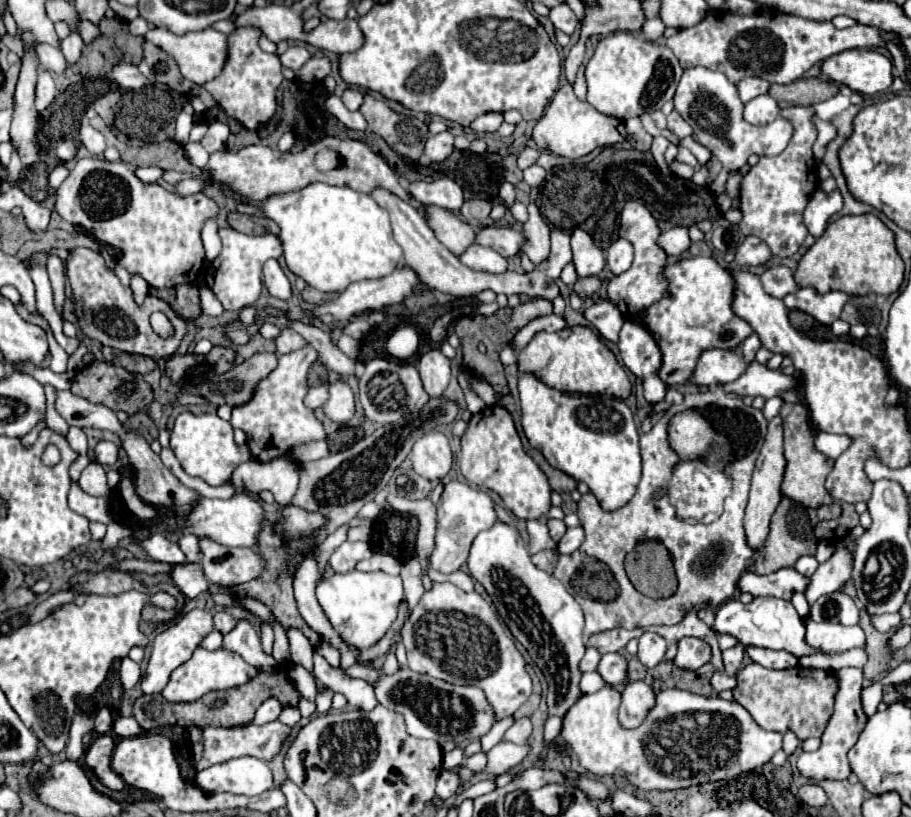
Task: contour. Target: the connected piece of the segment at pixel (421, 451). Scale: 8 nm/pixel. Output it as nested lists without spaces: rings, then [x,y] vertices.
[[[431,430],[413,444],[413,470],[427,480],[441,480],[453,464],[453,452],[443,432]]]

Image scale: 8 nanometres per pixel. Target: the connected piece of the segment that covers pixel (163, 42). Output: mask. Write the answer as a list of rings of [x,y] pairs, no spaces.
[[[151,28],[145,34],[145,40],[149,40],[157,48],[163,48],[169,56],[173,56],[175,62],[179,64],[181,74],[195,84],[203,84],[207,80],[213,80],[221,72],[225,56],[227,56],[227,34],[221,34],[213,28],[205,28],[199,32],[187,32],[183,36],[177,36],[165,28]]]

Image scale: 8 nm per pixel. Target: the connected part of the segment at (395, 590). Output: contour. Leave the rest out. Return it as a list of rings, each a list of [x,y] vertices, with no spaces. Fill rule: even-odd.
[[[351,570],[345,574],[333,574],[317,586],[317,600],[329,616],[333,628],[347,644],[357,648],[369,648],[385,636],[385,632],[395,622],[403,596],[401,576],[391,576],[385,572]]]

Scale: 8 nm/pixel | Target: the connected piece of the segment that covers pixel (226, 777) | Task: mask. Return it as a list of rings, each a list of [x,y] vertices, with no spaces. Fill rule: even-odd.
[[[243,756],[197,772],[195,784],[201,786],[207,794],[231,792],[231,794],[257,796],[271,790],[273,776],[265,760]]]

